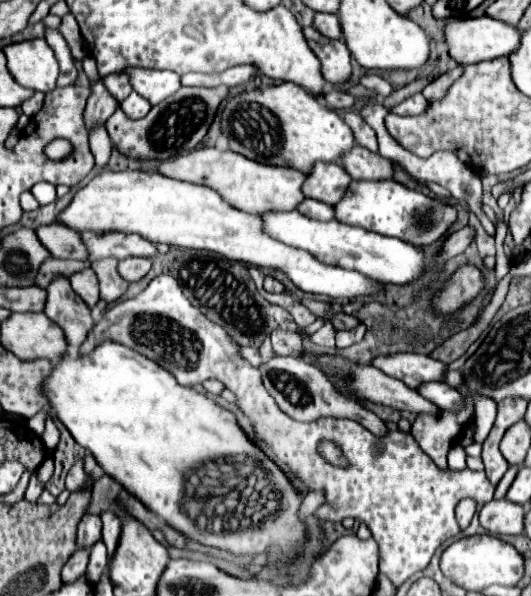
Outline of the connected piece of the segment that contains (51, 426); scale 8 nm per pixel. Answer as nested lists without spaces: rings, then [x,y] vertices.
[[[50,416],[45,420],[45,431],[41,436],[41,440],[50,452],[52,452],[52,450],[58,446],[58,442],[60,442],[60,432],[58,432],[58,428],[56,428],[56,424],[52,422]]]

